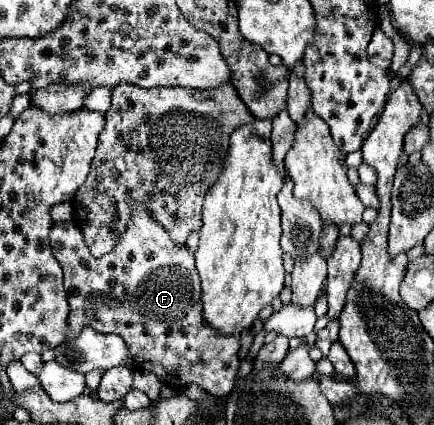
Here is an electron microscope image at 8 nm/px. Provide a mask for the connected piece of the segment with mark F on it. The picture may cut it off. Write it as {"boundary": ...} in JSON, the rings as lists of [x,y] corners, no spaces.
{"boundary":[[[135,204],[131,224],[115,250],[103,258],[91,256],[74,222],[53,224],[49,238],[53,256],[63,268],[71,306],[69,340],[77,338],[85,326],[103,334],[113,332],[127,342],[137,368],[153,372],[161,382],[177,388],[195,382],[213,396],[231,392],[239,370],[239,336],[217,336],[203,324],[193,254],[187,246],[175,244],[141,204]]]}

